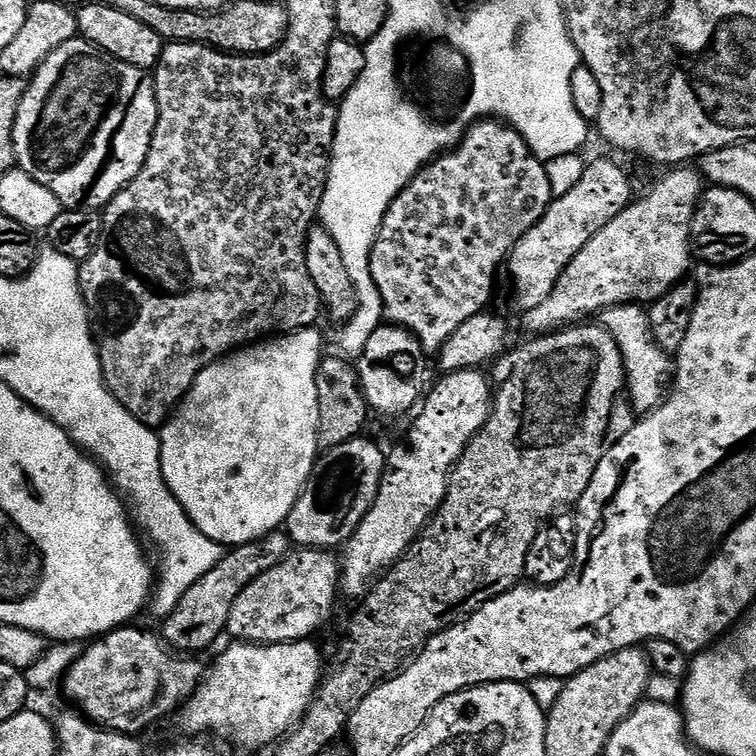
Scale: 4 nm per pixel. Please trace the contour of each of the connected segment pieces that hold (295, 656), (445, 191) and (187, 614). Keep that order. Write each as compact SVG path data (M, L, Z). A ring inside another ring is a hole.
M311 639L293 640L286 644L254 644L251 642L232 642L229 648L207 669L196 691L184 701L179 709L180 728L189 732L189 737L200 738L203 732L213 732L222 739L232 739L240 748L256 752L259 748L275 745L288 735L300 719L307 714L309 706L316 699L322 677L326 672L324 656Z
M484 118L473 123L465 131L455 148L445 151L436 157L432 163L421 170L415 178L398 194L398 198L392 200L392 205L386 210L386 218L382 218L382 226L378 238L372 247L370 257L370 274L378 286L378 294L384 303L384 320L389 324L395 324L418 338L418 342L424 348L425 353L439 353L440 347L466 322L466 318L474 318L480 312L489 307L492 300L492 291L496 288L496 271L501 271L502 265L507 261L512 247L526 235L535 224L546 214L548 207L552 205L554 191L552 192L552 180L548 177L545 161L539 160L528 148L528 144L510 124L505 124L495 118Z
M277 530L267 532L262 538L254 538L254 542L237 544L229 547L223 558L211 570L206 570L186 594L182 594L182 602L174 606L170 615L163 617L164 632L162 639L169 648L180 654L200 654L204 652L216 639L228 631L228 619L234 601L254 578L266 574L266 570L274 570L278 562L282 562L293 552L294 545L287 531Z

